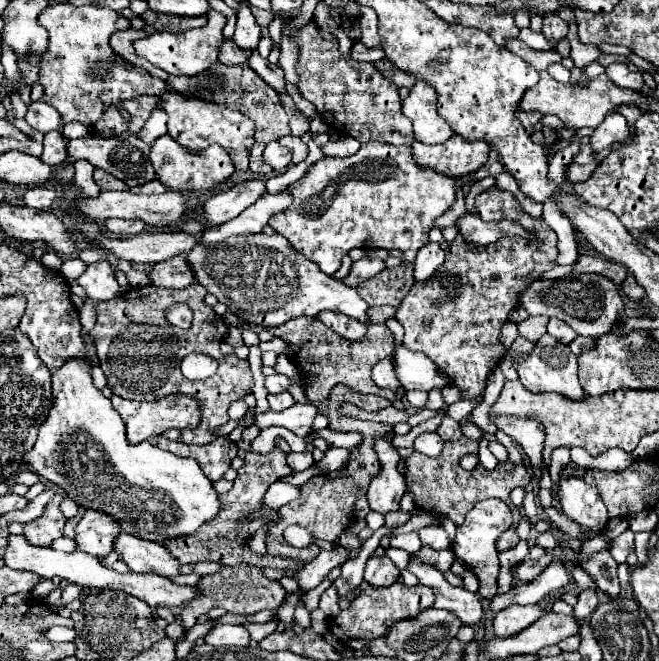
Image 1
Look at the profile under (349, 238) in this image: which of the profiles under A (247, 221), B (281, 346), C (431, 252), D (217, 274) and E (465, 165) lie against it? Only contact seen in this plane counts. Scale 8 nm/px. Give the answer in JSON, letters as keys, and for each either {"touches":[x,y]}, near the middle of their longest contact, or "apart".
{"A":{"touches":[287,208]},"B":"apart","C":{"touches":[417,252]},"D":{"touches":[303,254]},"E":{"touches":[430,167]}}

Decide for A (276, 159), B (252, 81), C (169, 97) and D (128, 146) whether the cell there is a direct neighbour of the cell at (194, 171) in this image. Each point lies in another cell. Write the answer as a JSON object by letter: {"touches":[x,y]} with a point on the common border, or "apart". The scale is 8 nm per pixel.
{"A":"apart","B":"apart","C":{"touches":[204,149]},"D":{"touches":[151,162]}}

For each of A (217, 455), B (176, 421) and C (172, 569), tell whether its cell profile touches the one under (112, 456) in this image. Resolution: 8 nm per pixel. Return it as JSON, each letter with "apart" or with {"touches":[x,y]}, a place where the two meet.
{"A":{"touches":[183,456]},"B":{"touches":[124,425]},"C":{"touches":[142,538]}}

